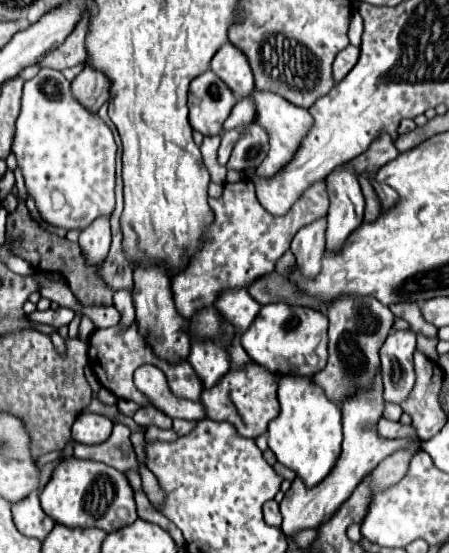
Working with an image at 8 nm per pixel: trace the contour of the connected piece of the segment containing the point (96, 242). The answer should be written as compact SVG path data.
M109 216L93 220L79 236L79 246L83 248L89 264L101 264L111 246L111 228Z

